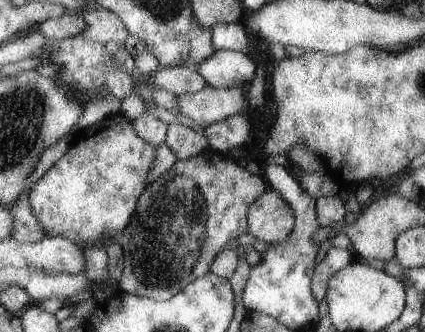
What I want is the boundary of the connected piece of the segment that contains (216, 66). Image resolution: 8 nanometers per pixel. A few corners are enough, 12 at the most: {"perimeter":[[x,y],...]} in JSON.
{"perimeter":[[214,50],[194,68],[216,88],[248,86],[249,54]]}

